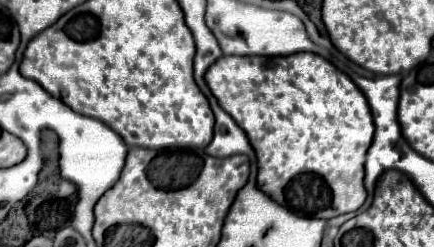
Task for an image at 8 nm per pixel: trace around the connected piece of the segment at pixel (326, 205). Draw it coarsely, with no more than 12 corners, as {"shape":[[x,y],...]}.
{"shape":[[312,52],[222,56],[206,84],[258,186],[322,220],[366,202],[358,86]]}

